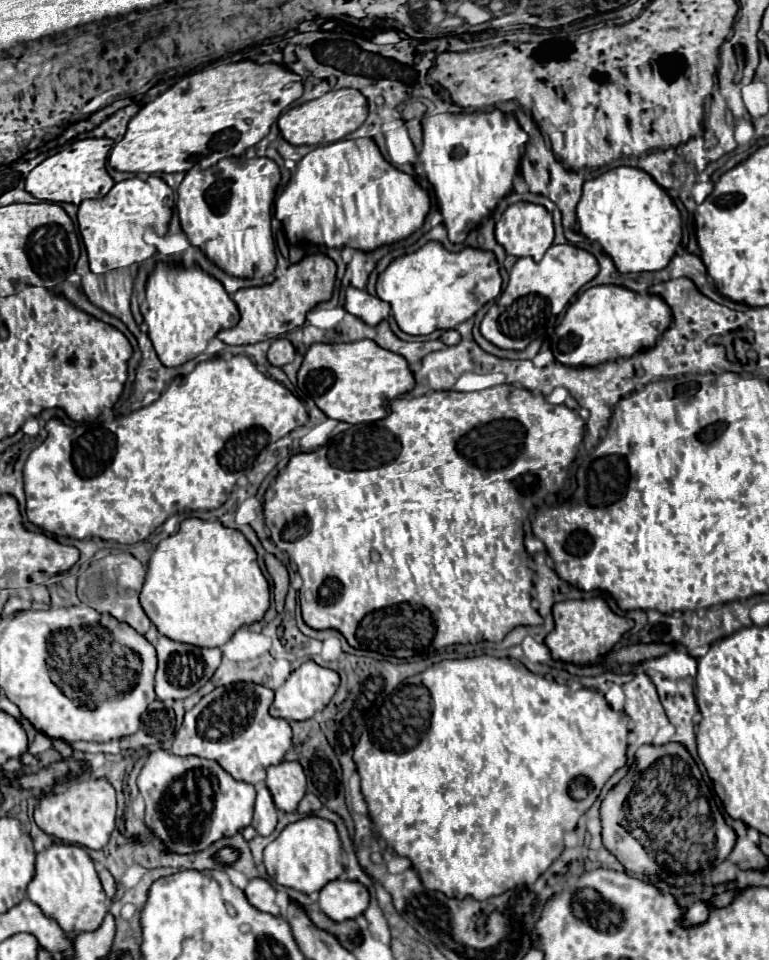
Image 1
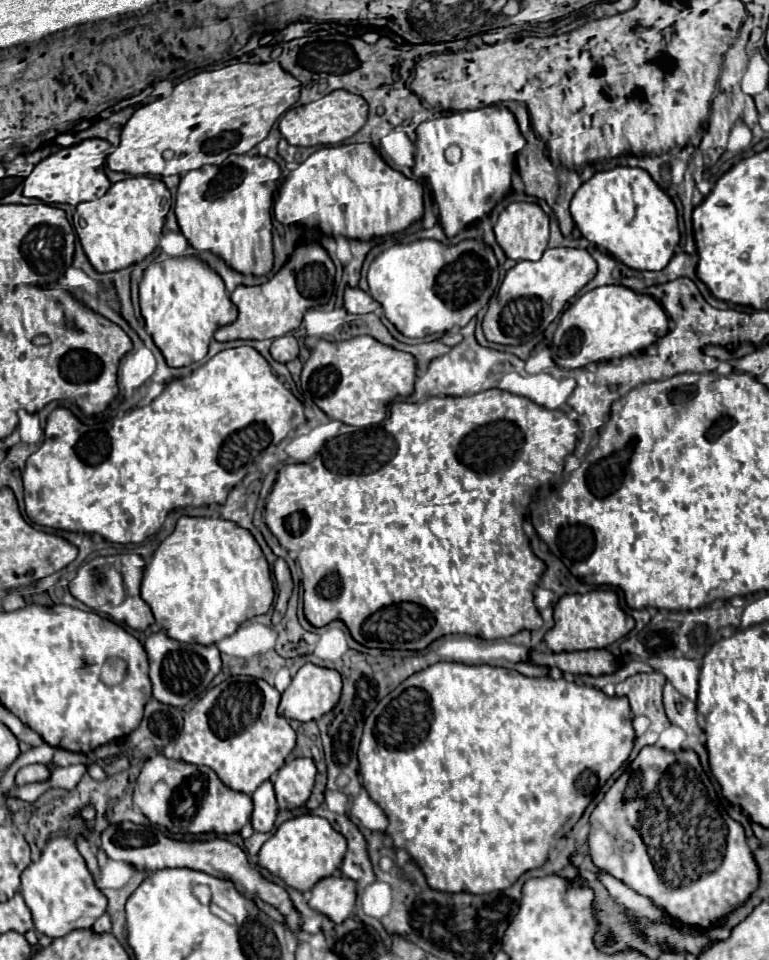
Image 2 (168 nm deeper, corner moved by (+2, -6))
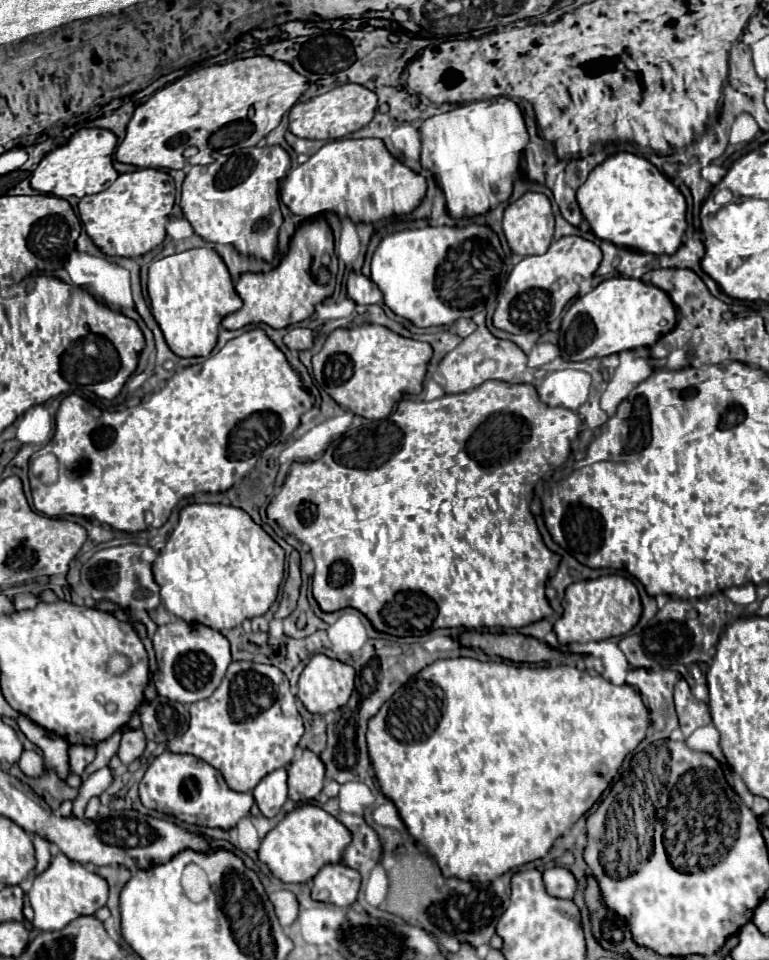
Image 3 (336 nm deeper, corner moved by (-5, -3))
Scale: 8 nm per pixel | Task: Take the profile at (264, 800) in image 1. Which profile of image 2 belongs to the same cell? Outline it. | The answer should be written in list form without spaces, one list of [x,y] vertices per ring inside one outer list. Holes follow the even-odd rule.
[[[267,780],[253,792],[253,814],[251,814],[251,824],[257,832],[269,832],[275,824],[277,816],[277,802],[275,802],[275,792],[271,782]]]

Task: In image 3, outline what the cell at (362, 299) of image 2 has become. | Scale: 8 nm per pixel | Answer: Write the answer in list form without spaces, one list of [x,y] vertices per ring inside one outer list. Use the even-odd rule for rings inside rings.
[[[350,273],[348,275],[348,297],[354,299],[358,305],[372,305],[372,303],[378,303],[382,305],[382,291],[378,289],[378,285],[364,277],[362,273]]]

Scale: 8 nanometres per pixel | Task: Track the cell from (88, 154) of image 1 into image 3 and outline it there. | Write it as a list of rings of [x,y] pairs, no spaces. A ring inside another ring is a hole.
[[[78,129],[70,141],[54,151],[46,153],[36,171],[30,175],[30,183],[40,193],[50,193],[56,197],[84,197],[108,189],[118,171],[112,167],[112,155],[116,151],[116,135],[108,129]]]

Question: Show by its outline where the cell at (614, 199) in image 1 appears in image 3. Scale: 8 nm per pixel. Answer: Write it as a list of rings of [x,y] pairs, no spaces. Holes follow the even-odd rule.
[[[616,153],[606,157],[600,165],[596,165],[584,181],[584,185],[578,189],[578,205],[598,239],[610,241],[618,247],[638,249],[642,253],[672,255],[680,247],[682,235],[686,231],[686,199],[680,193],[680,189],[674,187],[672,181],[664,177],[650,161],[634,153]]]

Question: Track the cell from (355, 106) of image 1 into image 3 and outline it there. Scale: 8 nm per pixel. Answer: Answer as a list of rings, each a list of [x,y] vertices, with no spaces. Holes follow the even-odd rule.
[[[346,83],[306,103],[296,103],[290,109],[290,131],[296,137],[304,137],[304,139],[324,139],[324,141],[342,139],[362,129],[366,123],[370,123],[374,111],[376,111],[376,93],[362,85]]]

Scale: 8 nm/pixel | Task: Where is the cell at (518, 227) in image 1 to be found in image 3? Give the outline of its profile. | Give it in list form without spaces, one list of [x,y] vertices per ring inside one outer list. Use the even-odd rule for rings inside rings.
[[[524,193],[506,207],[502,229],[512,253],[522,257],[546,253],[554,235],[554,215],[548,197]]]

